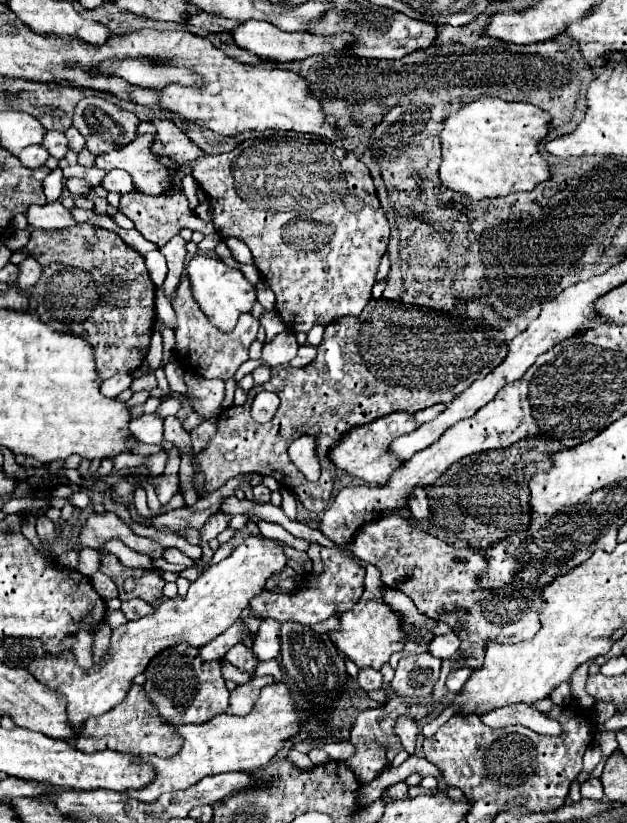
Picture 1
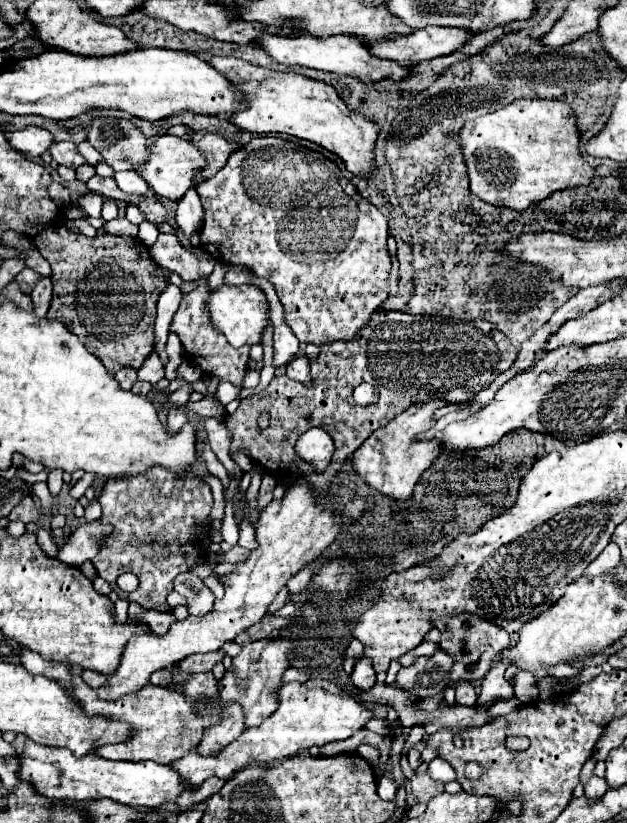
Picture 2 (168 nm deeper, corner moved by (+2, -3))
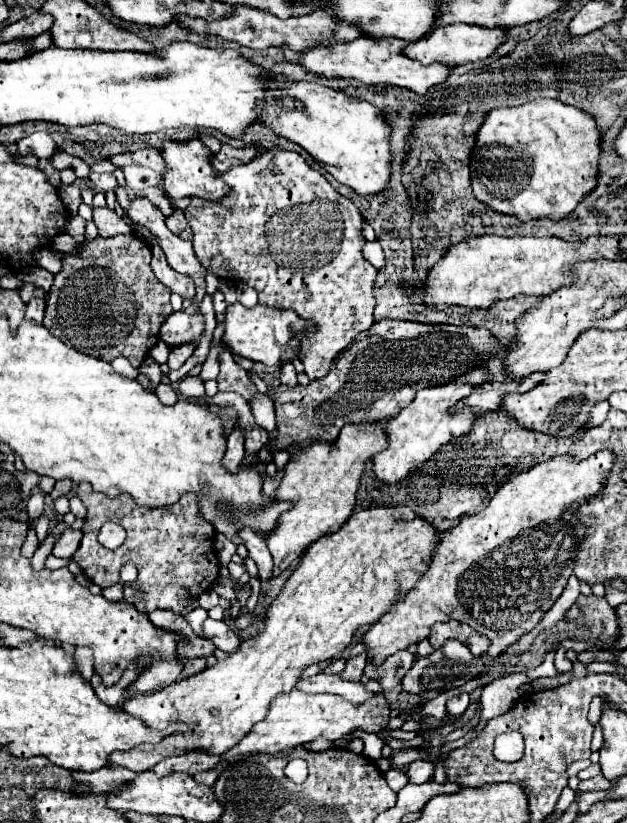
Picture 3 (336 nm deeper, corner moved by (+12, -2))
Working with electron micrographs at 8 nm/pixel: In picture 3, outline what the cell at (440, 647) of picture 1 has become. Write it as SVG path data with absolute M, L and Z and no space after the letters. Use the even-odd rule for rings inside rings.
M404 649L404 651L398 651L396 655L388 657L384 663L380 665L374 665L374 663L368 663L366 665L366 671L364 675L368 679L376 679L380 685L382 685L382 691L392 691L396 685L400 685L400 679L408 673L408 669L412 667L414 663L414 655Z

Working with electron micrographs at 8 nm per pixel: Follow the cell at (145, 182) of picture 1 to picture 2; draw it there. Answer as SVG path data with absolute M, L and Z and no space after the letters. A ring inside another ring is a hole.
M158 136L158 140L150 144L150 160L146 160L146 164L142 164L142 168L138 168L136 172L150 184L150 190L154 190L156 196L180 200L192 186L192 178L200 172L202 166L204 158L190 142L178 136Z

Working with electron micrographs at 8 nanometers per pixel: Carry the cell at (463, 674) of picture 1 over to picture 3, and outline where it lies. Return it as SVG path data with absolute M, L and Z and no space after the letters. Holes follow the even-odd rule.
M468 693L454 695L454 697L450 697L450 699L446 701L446 709L448 709L448 713L454 715L454 717L462 715L462 713L468 709L468 705L470 705L470 697L468 697Z

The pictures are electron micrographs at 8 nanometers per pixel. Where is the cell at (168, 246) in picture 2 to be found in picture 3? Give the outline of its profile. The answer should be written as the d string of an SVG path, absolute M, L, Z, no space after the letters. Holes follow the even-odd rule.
M160 247L152 249L152 269L158 277L160 283L164 283L172 293L178 293L182 299L192 301L194 299L194 283L190 277L180 275L176 271L172 271L164 259L164 253Z

